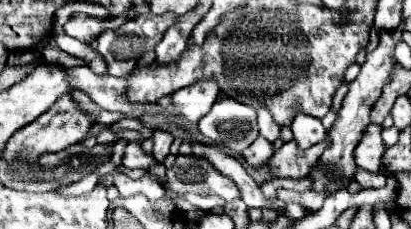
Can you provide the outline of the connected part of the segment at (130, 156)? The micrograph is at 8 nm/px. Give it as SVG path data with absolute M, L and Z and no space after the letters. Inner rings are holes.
M129 141L125 147L121 165L125 165L127 169L149 169L151 165L155 165L155 157L145 155L139 141Z

